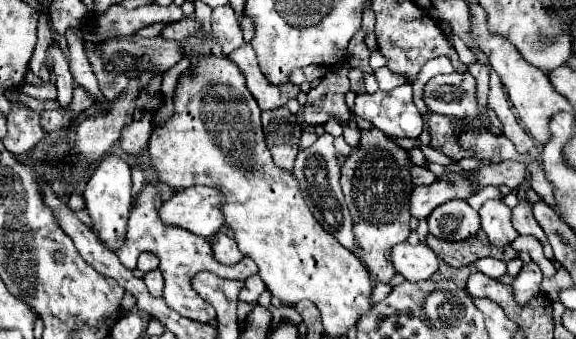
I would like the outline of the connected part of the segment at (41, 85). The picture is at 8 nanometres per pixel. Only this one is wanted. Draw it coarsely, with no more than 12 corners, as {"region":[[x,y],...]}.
{"region":[[27,72],[21,92],[51,100],[57,98],[55,82],[41,80]]}

